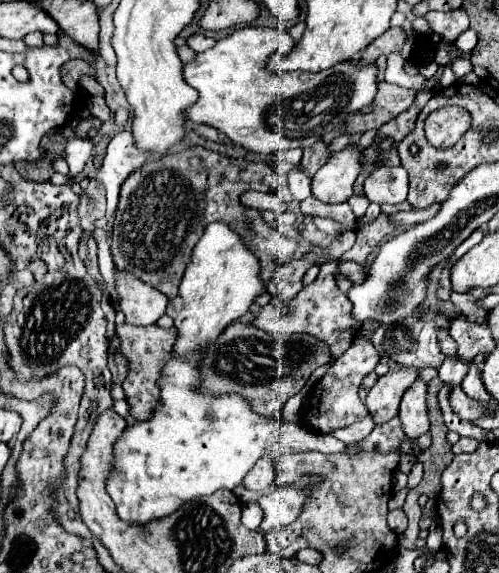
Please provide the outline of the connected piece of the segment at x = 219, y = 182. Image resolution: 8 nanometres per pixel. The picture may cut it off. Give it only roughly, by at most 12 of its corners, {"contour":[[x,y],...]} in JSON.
{"contour":[[201,146],[145,162],[119,192],[117,270],[175,298],[211,222],[269,280],[289,242],[241,202],[269,164]]}

